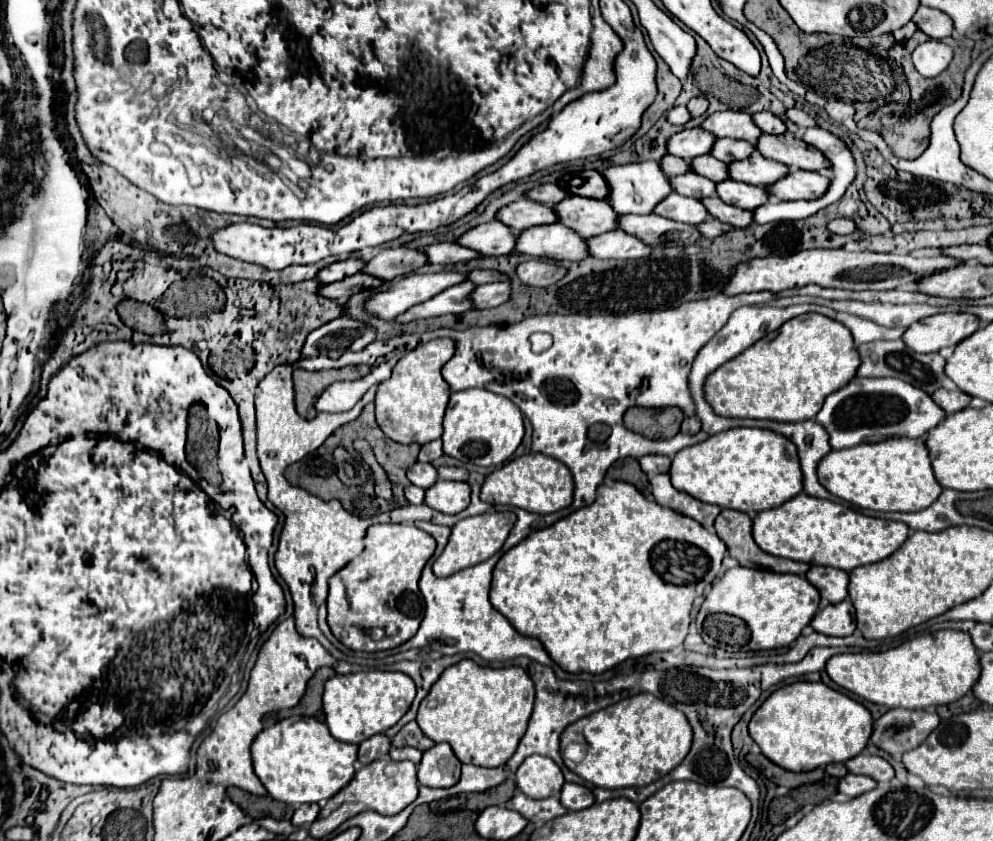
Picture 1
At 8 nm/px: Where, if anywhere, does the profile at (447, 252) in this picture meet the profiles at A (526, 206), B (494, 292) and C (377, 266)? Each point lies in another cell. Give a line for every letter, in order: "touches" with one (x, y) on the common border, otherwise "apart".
A: apart
B: apart
C: touches (423, 255)

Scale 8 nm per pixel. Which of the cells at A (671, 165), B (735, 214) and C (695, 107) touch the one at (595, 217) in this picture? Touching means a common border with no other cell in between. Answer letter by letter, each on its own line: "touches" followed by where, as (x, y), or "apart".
A: apart
B: apart
C: apart

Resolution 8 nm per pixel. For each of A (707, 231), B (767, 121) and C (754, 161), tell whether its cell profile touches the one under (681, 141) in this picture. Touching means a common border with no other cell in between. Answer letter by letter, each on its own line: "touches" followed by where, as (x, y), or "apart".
A: apart
B: apart
C: apart

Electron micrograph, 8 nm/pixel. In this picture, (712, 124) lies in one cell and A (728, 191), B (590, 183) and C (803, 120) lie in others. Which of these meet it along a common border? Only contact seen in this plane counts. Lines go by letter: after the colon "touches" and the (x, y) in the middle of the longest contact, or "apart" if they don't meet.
A: apart
B: apart
C: apart

